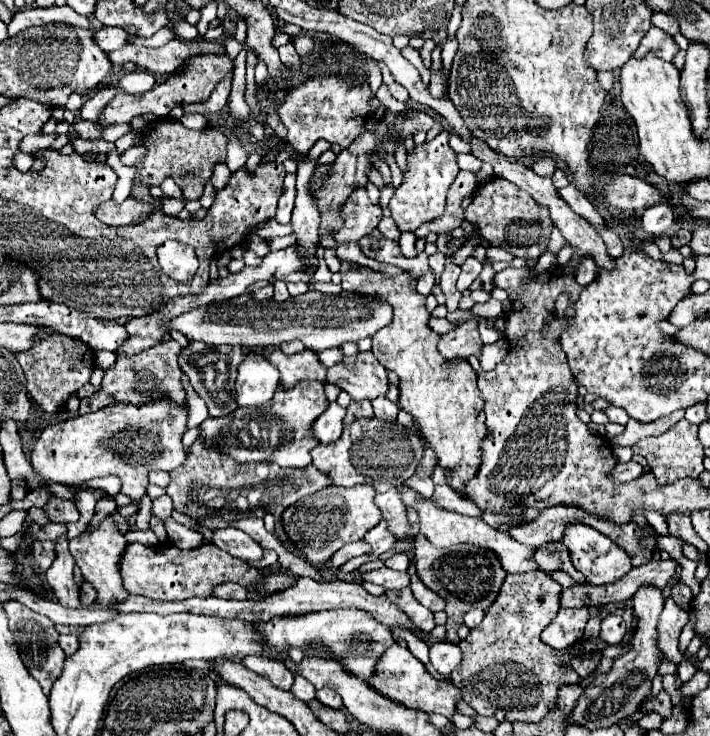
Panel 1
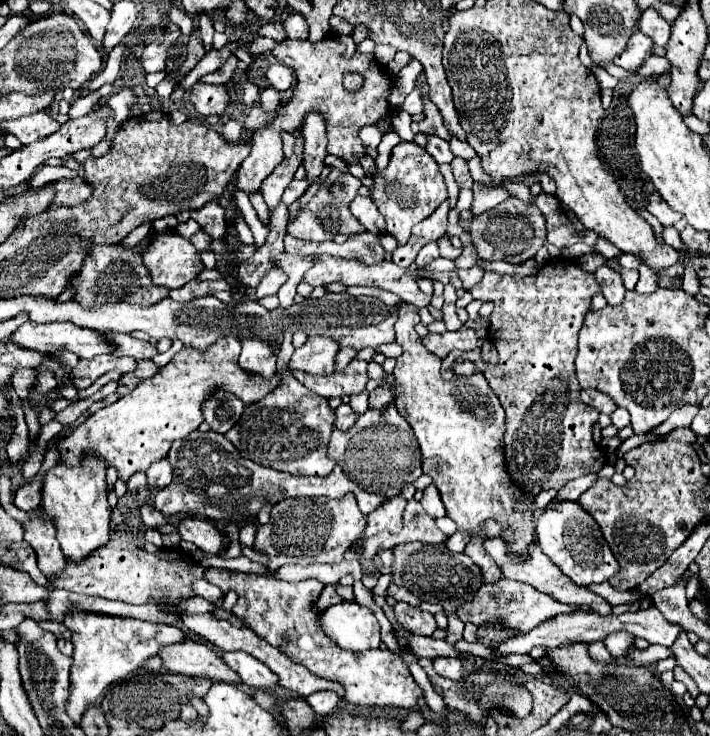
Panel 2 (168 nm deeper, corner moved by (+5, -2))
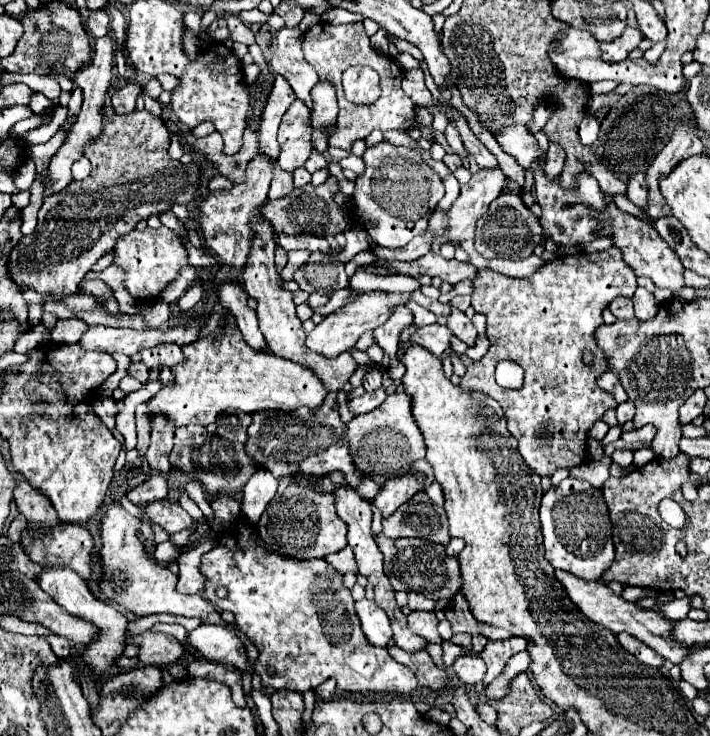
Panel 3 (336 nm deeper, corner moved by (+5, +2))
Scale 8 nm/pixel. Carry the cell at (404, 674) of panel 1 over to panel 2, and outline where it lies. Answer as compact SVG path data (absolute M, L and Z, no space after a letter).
M205 570L205 580L219 586L223 596L233 590L239 598L233 606L233 614L251 628L257 636L265 638L271 646L279 648L293 662L311 670L319 678L337 682L345 690L345 700L359 706L397 706L413 708L423 696L421 688L415 684L409 666L395 656L391 650L367 650L367 652L349 652L341 650L317 622L321 610L315 608L315 600L321 596L325 584L317 578L307 578L301 582L285 582L275 576L263 574L241 574L235 570Z

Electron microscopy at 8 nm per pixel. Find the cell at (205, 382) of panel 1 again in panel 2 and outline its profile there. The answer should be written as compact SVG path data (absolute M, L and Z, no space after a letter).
M217 392L205 402L205 408L203 408L205 422L211 426L213 432L219 432L219 434L225 434L227 430L231 430L241 418L243 410L245 410L245 404L227 392Z

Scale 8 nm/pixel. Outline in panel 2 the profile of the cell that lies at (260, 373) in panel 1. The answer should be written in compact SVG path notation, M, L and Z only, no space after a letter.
M243 338L239 364L243 370L259 374L263 378L273 378L277 372L277 356L271 344L261 338Z

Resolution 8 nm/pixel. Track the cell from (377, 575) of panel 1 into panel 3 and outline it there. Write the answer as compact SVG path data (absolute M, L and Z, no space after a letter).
M411 592L407 596L407 608L411 608L411 610L433 610L435 608L435 600L425 598L423 594Z

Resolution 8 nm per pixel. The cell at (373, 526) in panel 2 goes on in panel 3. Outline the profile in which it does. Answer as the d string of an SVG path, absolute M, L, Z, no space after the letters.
M417 460L409 474L387 480L383 490L371 500L373 506L377 506L383 514L383 518L389 518L401 504L405 504L409 498L413 498L417 492L427 488L433 482L433 468L429 466L427 460Z

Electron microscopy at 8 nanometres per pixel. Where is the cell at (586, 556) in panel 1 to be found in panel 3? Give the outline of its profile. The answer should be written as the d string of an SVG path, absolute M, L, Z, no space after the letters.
M565 478L559 486L547 490L541 500L541 530L545 558L557 570L565 570L583 580L599 580L615 560L611 540L611 520L601 490L587 482Z

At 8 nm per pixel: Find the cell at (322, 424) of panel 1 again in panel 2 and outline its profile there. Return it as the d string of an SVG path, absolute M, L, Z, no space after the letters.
M341 404L341 406L335 410L335 414L337 414L337 422L335 422L337 426L335 426L335 428L339 428L339 430L351 428L351 426L355 424L355 420L359 418L359 414L355 414L349 404Z

